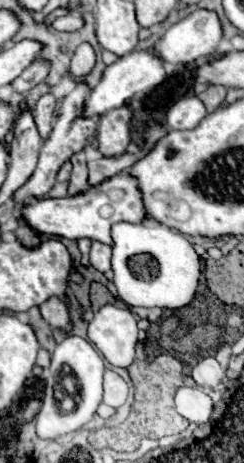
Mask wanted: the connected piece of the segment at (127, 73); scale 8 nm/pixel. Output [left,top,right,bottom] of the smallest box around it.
[85,49,169,117]

